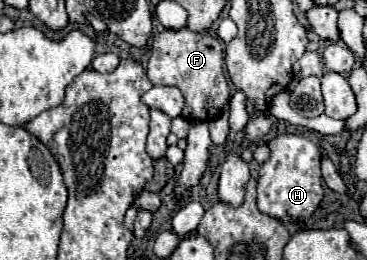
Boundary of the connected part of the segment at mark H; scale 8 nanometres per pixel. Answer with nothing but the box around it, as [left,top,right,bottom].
[258,135,324,221]

